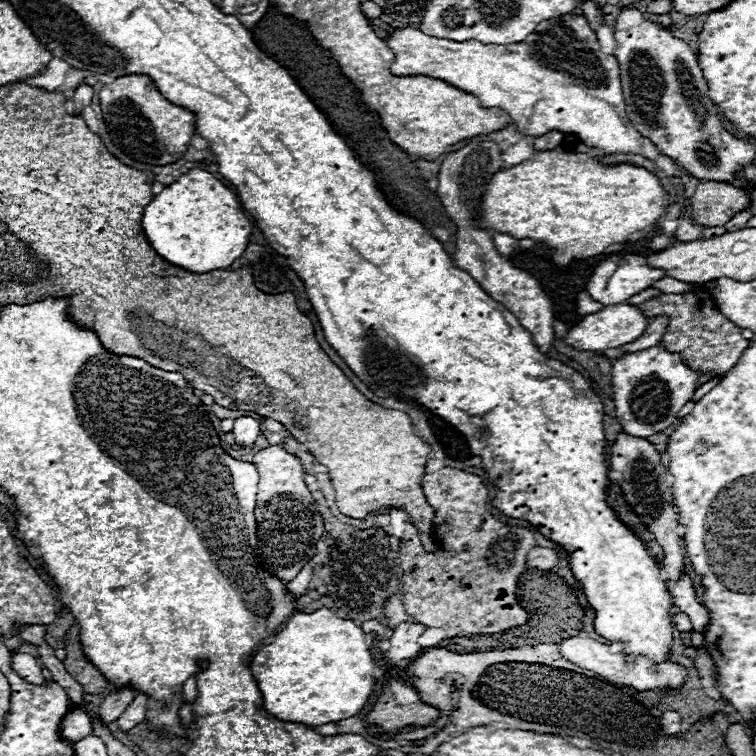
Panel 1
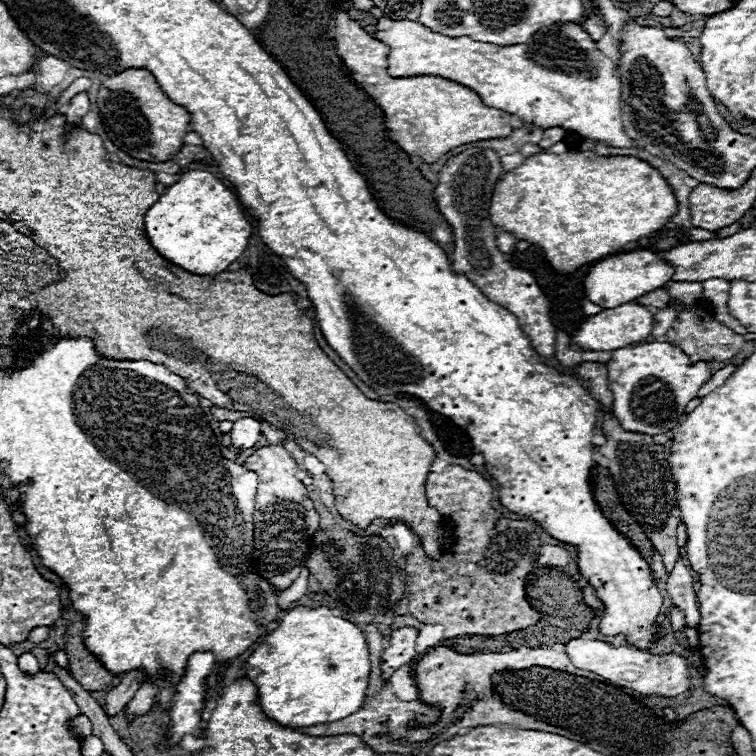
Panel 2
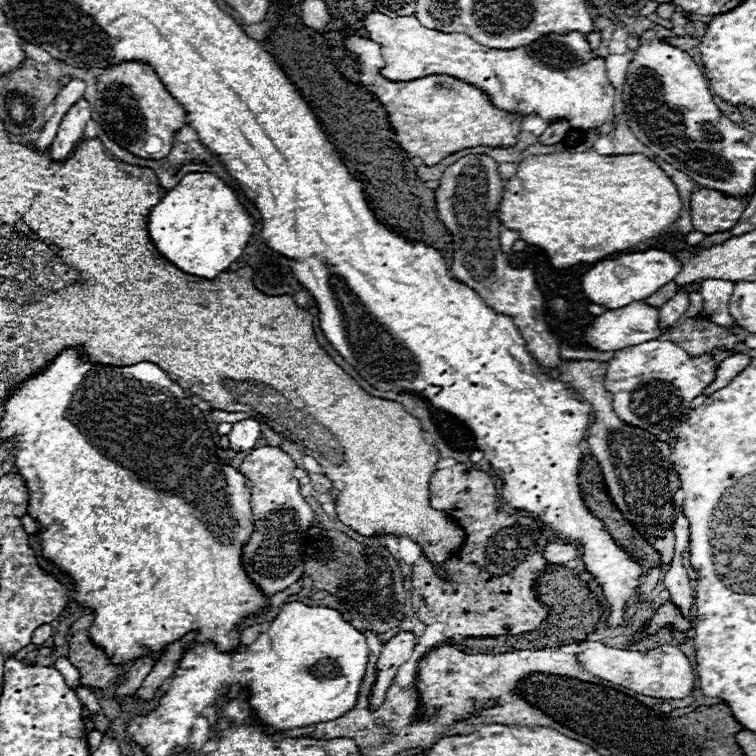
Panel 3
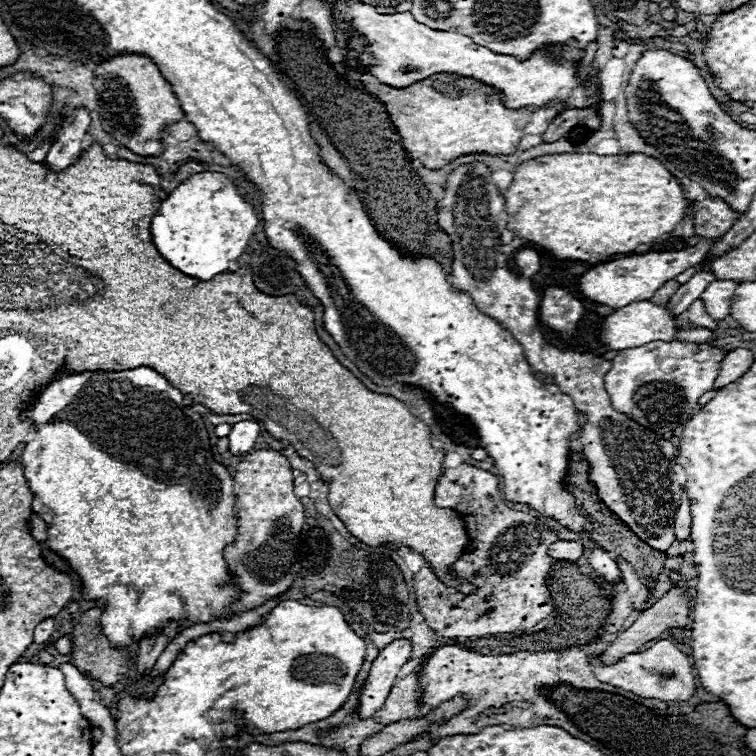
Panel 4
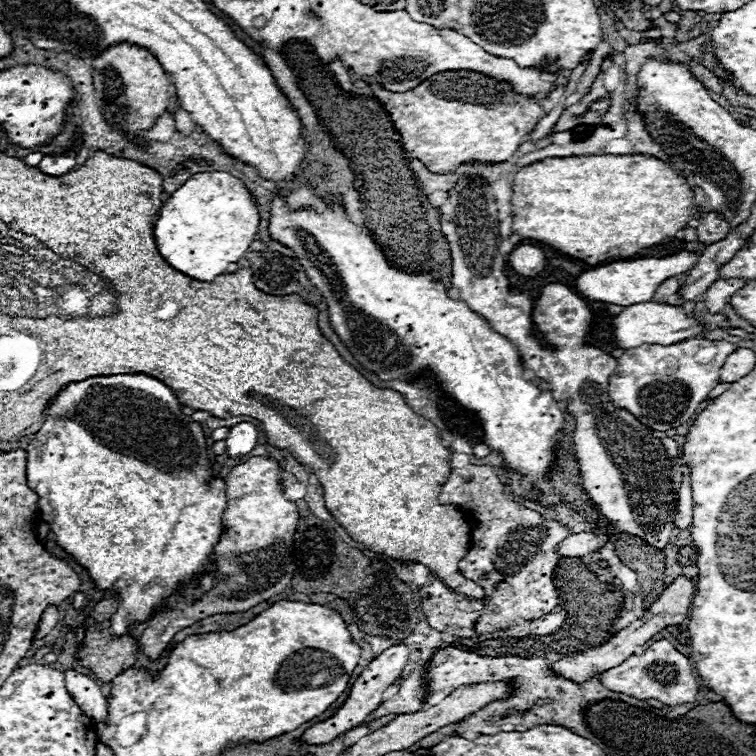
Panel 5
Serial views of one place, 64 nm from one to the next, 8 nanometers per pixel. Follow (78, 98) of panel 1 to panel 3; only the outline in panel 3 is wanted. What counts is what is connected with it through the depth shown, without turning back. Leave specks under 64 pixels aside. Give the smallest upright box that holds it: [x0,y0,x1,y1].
[52,98,90,160]

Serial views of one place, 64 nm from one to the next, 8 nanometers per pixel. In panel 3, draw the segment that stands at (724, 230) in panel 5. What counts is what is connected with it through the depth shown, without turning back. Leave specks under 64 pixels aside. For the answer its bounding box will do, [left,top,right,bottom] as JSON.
[690,190,750,234]

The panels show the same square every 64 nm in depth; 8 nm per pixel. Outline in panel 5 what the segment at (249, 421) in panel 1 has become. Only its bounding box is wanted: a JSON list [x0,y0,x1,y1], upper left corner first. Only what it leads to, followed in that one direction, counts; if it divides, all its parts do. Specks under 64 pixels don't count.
[226,422,258,458]

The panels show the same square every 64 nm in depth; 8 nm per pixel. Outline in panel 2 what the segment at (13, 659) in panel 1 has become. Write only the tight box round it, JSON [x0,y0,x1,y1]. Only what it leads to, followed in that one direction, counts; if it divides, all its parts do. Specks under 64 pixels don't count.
[18,654,40,674]

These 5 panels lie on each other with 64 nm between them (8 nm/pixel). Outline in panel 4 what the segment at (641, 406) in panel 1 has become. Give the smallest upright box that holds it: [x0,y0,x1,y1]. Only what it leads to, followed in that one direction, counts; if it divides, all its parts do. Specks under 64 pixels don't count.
[604,342,724,434]

